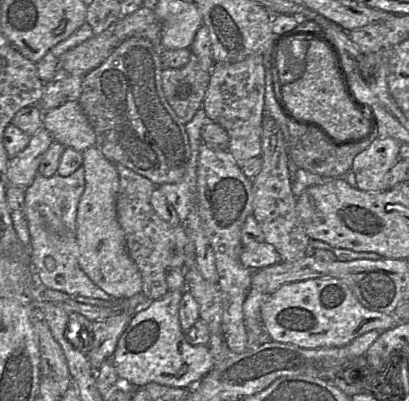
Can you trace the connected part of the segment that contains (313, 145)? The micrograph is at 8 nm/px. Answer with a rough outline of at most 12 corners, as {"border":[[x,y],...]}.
{"border":[[271,68],[265,69],[264,115],[282,130],[290,180],[297,169],[343,178],[378,137],[339,146],[317,123],[281,112]]}

